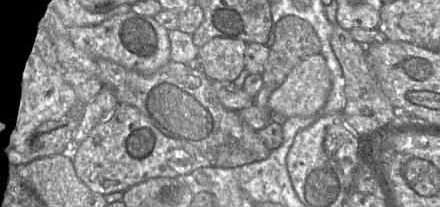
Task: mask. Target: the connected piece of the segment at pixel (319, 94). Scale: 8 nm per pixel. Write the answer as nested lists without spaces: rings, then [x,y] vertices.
[[[321,54],[311,55],[297,65],[288,74],[282,85],[270,95],[268,106],[270,110],[286,118],[312,116],[325,105],[331,86],[331,73],[325,58]]]

